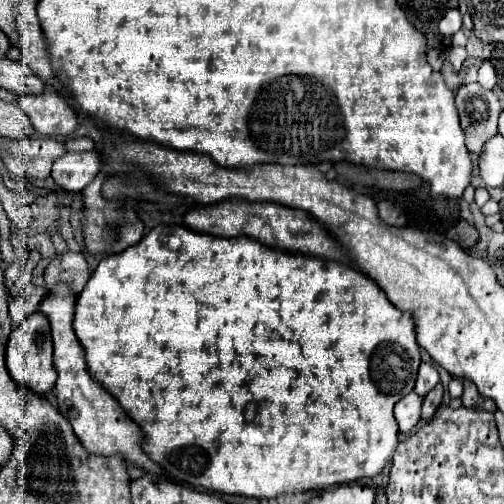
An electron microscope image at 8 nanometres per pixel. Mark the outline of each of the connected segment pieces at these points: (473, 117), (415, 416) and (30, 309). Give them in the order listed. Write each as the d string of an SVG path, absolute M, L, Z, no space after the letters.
M464 84L456 92L456 108L460 114L460 124L466 134L466 148L472 156L480 156L486 140L494 138L498 134L498 114L500 114L500 102L494 92L484 90L480 84Z
M414 392L404 396L396 404L394 416L396 416L400 432L410 432L420 422L420 406L422 406L422 398L418 394L414 394Z
M34 284L24 286L22 294L10 302L12 328L18 328L18 324L22 324L22 320L26 320L30 314L36 312L36 308L40 306L44 294L46 294L44 286L34 286Z

